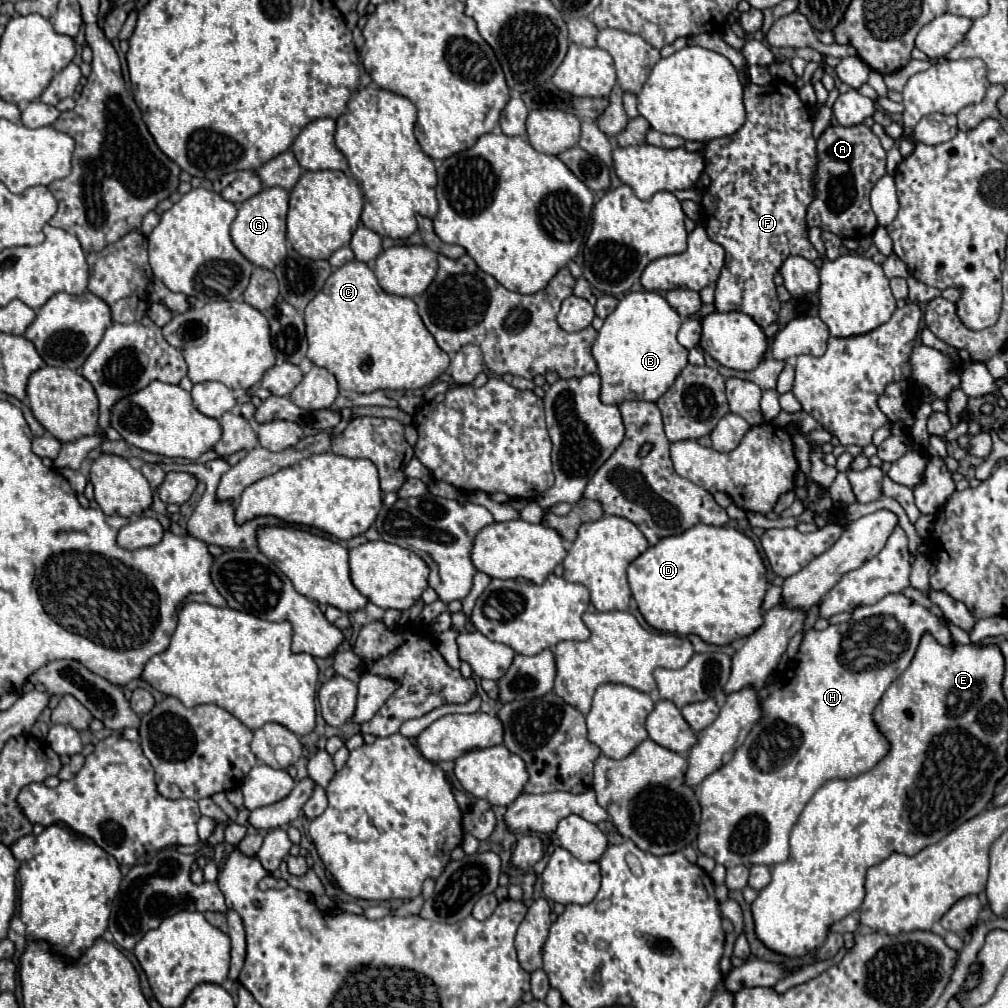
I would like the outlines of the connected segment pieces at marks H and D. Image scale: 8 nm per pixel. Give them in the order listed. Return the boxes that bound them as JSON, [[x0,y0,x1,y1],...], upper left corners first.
[[697,594,953,868],[627,524,767,646]]

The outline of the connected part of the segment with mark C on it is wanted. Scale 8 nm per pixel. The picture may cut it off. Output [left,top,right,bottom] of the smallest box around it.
[305,260,449,394]

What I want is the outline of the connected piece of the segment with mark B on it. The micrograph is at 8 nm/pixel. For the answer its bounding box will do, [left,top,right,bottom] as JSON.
[593,292,687,404]

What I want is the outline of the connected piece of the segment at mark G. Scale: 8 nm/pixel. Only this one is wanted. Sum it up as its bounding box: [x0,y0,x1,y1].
[231,186,289,270]

